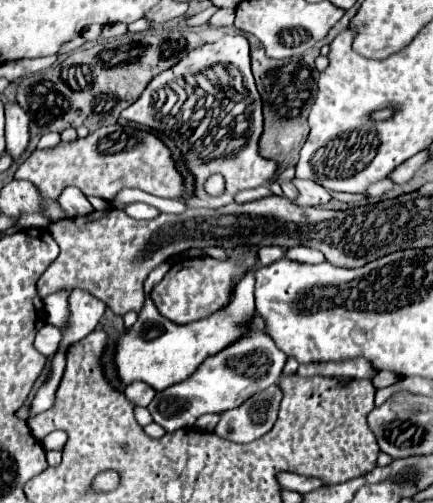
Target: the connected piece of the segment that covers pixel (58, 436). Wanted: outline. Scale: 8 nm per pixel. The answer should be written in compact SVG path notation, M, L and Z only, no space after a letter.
M60 430L53 431L49 436L43 438L43 446L45 446L45 450L63 450L65 442L67 442L67 434Z

